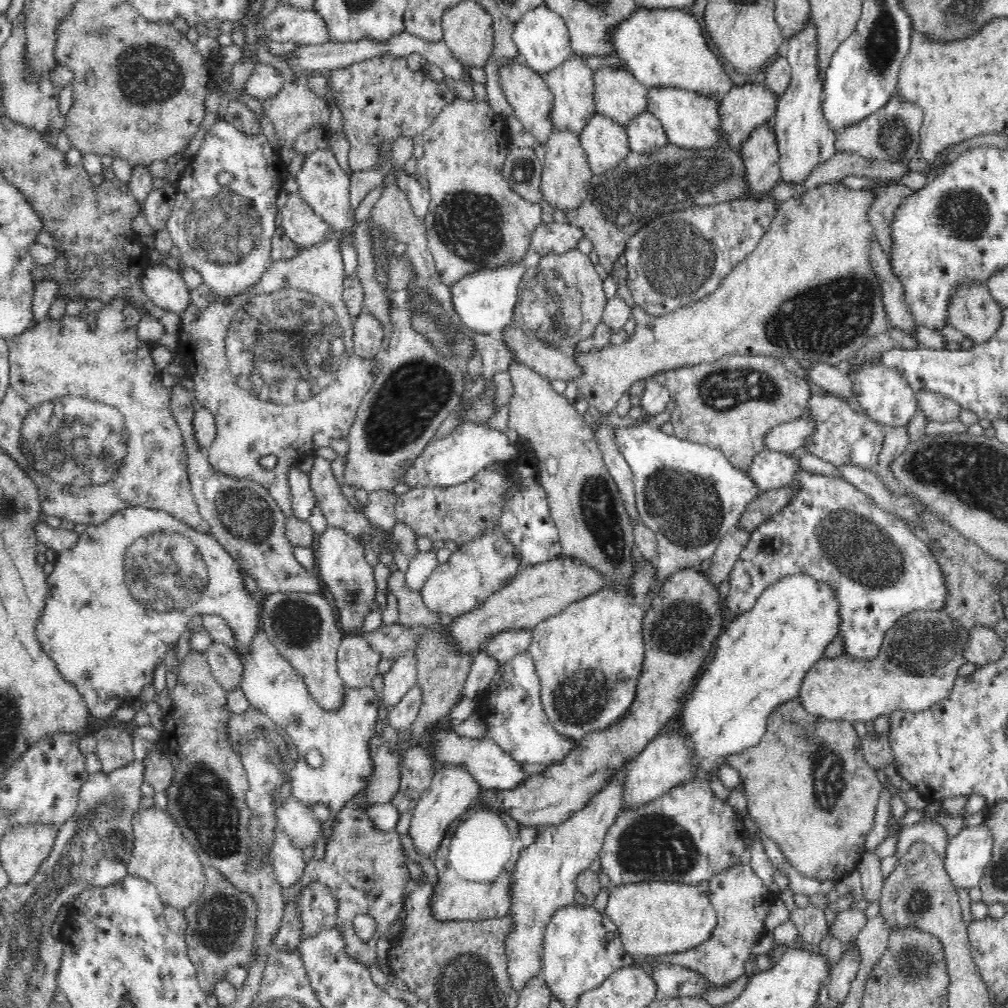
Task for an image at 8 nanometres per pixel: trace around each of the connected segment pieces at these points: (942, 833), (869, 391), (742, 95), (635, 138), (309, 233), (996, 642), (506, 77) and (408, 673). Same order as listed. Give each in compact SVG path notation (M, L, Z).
M920 821L902 829L900 838L896 842L895 855L902 857L911 848L912 842L916 842L917 839L927 842L938 856L945 857L946 842L948 842L946 828L933 821Z
M882 363L860 368L852 382L852 394L870 419L889 427L906 427L916 414L917 396L910 383L896 370Z
M749 83L730 89L719 102L722 115L722 129L728 136L728 148L740 150L742 144L760 125L769 122L775 113L778 95L767 88L766 84Z
M644 111L627 126L628 145L632 152L651 153L668 145L668 136L659 118Z
M297 193L288 194L288 199L281 210L281 227L300 247L312 246L322 239L331 238L332 228L314 212L314 209Z
M990 627L970 630L966 644L968 662L982 666L999 660L1005 651L1005 644L999 634Z
M509 62L500 68L500 85L502 85L502 91L507 101L513 108L513 114L521 122L522 130L530 132L545 146L550 134L554 131L554 122L551 121L554 102L551 88L546 84L544 75L530 69L522 62L517 64Z
M408 650L404 656L396 658L389 671L383 674L383 684L382 704L389 710L417 684L416 651Z

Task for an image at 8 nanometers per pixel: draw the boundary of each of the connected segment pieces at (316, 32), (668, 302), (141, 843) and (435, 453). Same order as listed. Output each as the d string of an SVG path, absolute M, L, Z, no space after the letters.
M278 5L264 18L258 21L258 31L266 33L270 41L278 43L294 42L302 45L320 45L330 42L330 33L326 22L313 10L297 10L288 5Z
M730 200L657 217L627 239L624 248L632 278L628 288L637 308L653 317L707 297L768 232L777 208L772 200Z
M157 807L140 808L131 816L133 830L132 854L127 864L127 874L151 882L159 891L167 907L183 911L198 895L205 884L203 864L194 846L182 835L180 827L166 810Z
M465 423L458 428L458 432L450 433L445 438L431 440L422 452L414 458L411 465L407 466L406 472L399 478L400 481L408 483L410 488L420 486L454 486L460 482L466 482L485 463L492 462L494 458L498 461L512 460L519 456L519 444L510 445L506 433L496 429L480 428L471 423Z

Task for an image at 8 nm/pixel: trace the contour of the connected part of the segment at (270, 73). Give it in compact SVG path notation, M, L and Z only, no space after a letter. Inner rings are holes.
M258 63L254 68L254 73L246 82L245 91L262 101L278 95L285 84L280 70L268 64Z

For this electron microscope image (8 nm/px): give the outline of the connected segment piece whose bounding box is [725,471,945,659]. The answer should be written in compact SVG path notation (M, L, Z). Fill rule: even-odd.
M804 471L790 486L800 486L796 498L784 506L782 512L774 514L766 524L752 531L748 546L742 550L736 565L730 571L730 589L725 598L725 606L732 614L738 616L742 611L749 610L765 587L776 582L782 575L793 572L811 574L812 578L830 583L840 599L842 608L839 615L843 626L839 636L844 642L844 651L870 659L880 650L887 631L907 614L914 610L944 609L944 580L941 580L937 562L934 562L928 546L914 536L904 520L878 509L876 501L852 487L842 477Z

